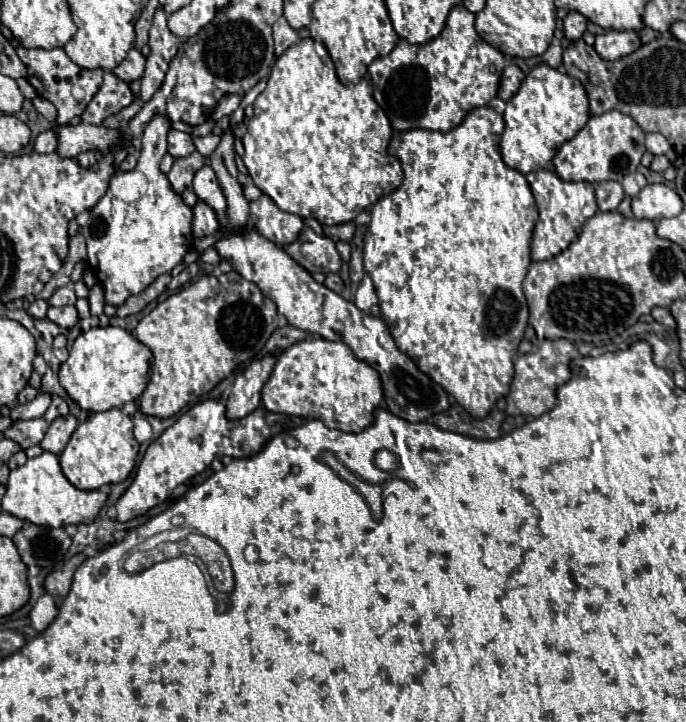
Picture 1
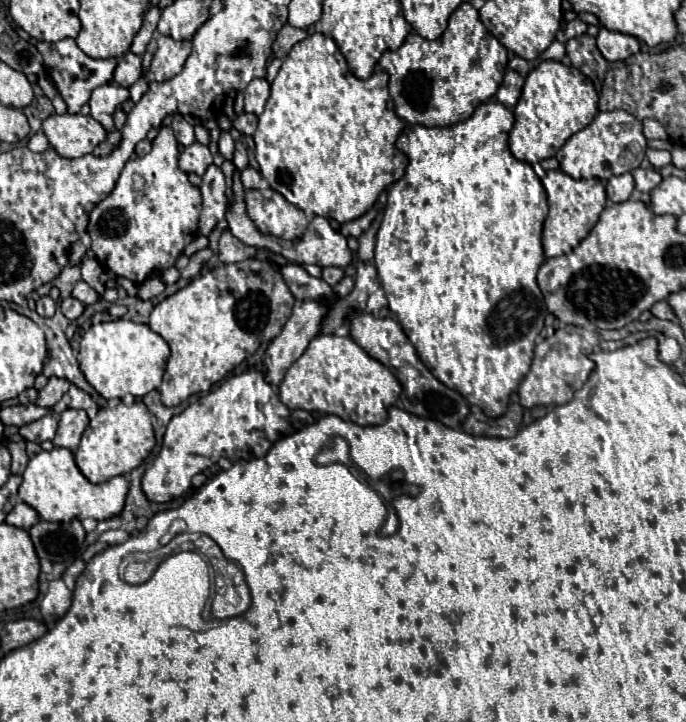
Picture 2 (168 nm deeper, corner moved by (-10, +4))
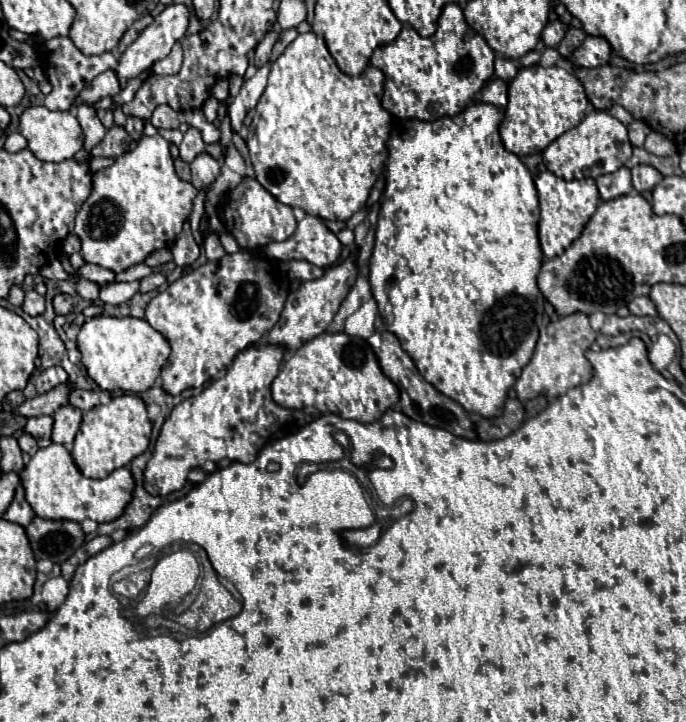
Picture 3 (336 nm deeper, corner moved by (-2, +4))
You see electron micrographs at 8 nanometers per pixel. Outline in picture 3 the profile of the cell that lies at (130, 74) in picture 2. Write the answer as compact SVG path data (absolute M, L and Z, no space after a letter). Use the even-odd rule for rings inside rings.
M106 70L100 76L96 76L88 88L82 90L82 94L78 96L76 104L92 106L96 100L100 100L104 96L112 96L114 98L118 92L120 92L120 80L118 80L116 72L114 70Z

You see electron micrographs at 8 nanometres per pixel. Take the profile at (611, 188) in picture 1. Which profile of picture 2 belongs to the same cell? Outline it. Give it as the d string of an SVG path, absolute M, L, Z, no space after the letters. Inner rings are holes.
M624 172L620 176L612 176L606 184L606 194L608 194L608 200L618 204L618 202L626 202L630 198L634 190L634 178L630 172Z

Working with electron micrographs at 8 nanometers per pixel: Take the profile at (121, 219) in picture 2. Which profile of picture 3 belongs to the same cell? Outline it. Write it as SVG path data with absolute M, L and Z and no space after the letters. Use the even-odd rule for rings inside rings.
M160 134L142 136L142 140L130 152L126 152L124 156L118 156L112 166L94 174L92 194L82 204L76 216L76 228L74 228L74 234L82 242L80 254L86 262L98 264L118 274L134 264L144 262L146 256L150 256L154 250L170 248L174 244L174 240L182 232L184 222L192 214L192 200L196 198L198 190L190 182L184 182L176 176L174 160L170 156L168 146L170 142L164 140Z

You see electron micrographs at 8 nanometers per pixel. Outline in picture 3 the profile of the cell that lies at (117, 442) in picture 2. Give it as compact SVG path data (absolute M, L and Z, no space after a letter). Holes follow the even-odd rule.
M124 394L112 398L104 406L94 406L84 414L82 426L74 438L72 458L86 478L106 478L110 472L130 464L148 448L150 440L146 434L152 434L146 404L134 394Z

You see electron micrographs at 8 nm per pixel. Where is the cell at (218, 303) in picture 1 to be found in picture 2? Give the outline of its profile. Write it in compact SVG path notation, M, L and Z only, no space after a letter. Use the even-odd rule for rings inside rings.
M260 258L222 264L158 302L148 326L160 334L172 350L160 386L162 402L166 406L178 406L192 394L210 392L230 370L256 354L260 340L270 342L280 334L292 314L292 306L294 296L276 264Z

